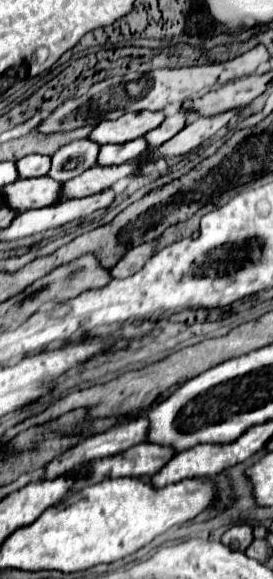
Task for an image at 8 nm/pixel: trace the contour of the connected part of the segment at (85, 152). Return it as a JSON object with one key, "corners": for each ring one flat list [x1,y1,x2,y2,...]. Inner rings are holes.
{"corners":[[89,139,71,141,69,145,61,147,53,155,53,163,51,163,49,175,55,181,61,181,61,183,81,175,83,171,87,171,89,167,93,167,97,163,99,149,101,147,95,145,95,141,89,141]]}

